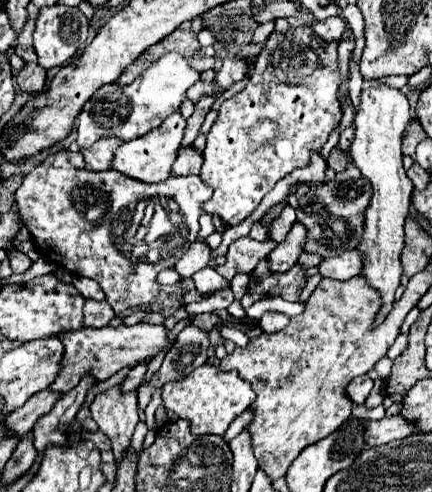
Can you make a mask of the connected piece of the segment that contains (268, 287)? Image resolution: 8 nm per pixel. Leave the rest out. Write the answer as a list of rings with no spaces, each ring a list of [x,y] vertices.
[[[268,257],[258,261],[252,275],[254,277],[246,287],[246,293],[258,293],[260,297],[282,297],[286,301],[298,301],[306,285],[306,267],[296,263],[286,273],[272,273]]]

